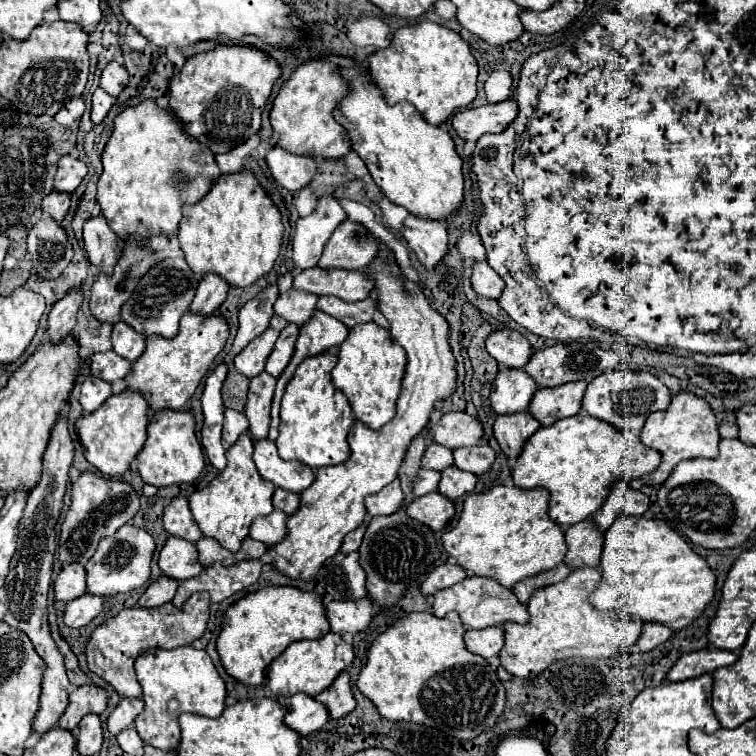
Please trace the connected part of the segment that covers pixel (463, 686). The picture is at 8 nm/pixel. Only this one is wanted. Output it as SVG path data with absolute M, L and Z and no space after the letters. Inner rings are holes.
M429 611L409 613L397 619L385 633L381 633L367 651L367 663L357 677L357 689L375 703L381 717L389 721L413 721L435 727L461 741L469 741L491 729L505 709L505 689L489 663L473 655L463 645L465 627L455 611L445 617L435 617Z

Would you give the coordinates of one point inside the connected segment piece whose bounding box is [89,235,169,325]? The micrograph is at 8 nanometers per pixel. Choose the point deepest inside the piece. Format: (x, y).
(109, 292)

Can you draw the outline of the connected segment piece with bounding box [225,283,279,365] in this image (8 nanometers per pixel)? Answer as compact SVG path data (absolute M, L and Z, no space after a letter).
M277 283L265 287L261 293L255 295L255 299L251 299L247 305L241 307L239 311L239 329L237 329L237 337L233 341L233 349L231 353L225 357L225 363L233 363L233 357L257 335L261 335L267 327L269 327L269 319L275 315L273 311L273 303L279 297L279 289Z

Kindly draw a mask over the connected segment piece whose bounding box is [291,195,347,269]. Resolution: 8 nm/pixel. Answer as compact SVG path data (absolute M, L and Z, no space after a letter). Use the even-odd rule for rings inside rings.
M321 195L315 211L295 223L295 235L291 241L295 265L301 269L315 267L325 243L345 217L347 213L333 195Z

